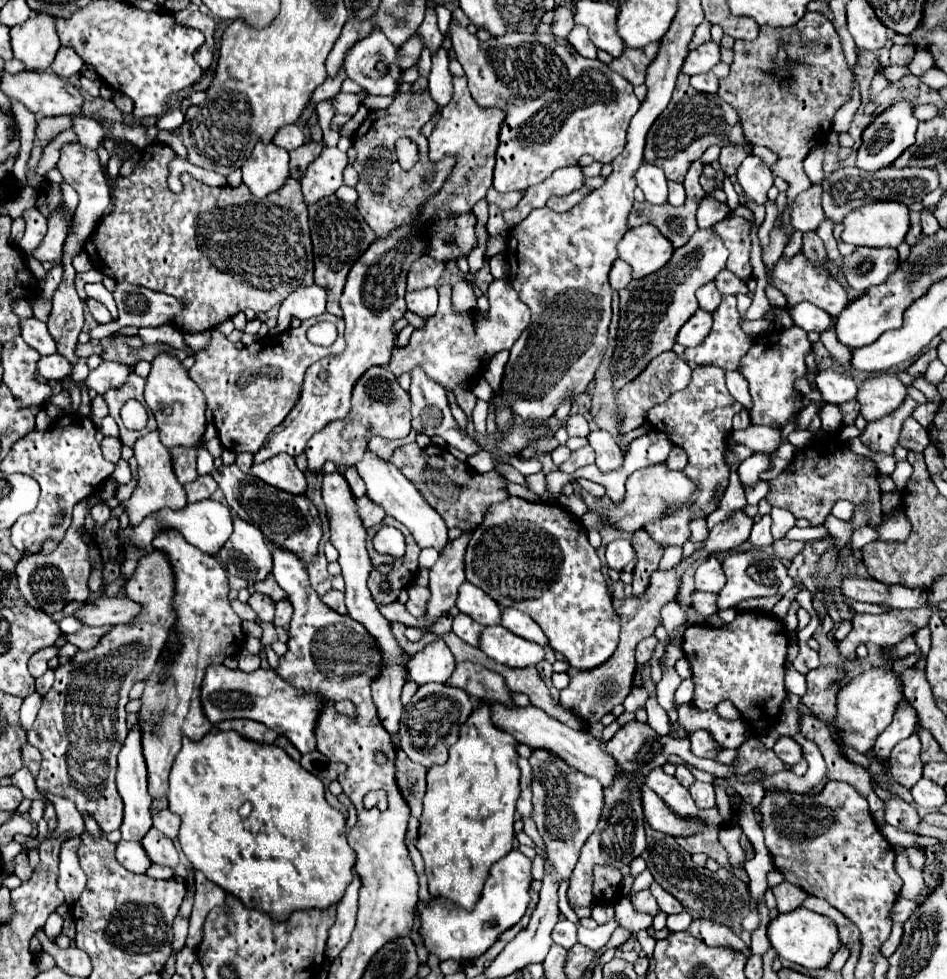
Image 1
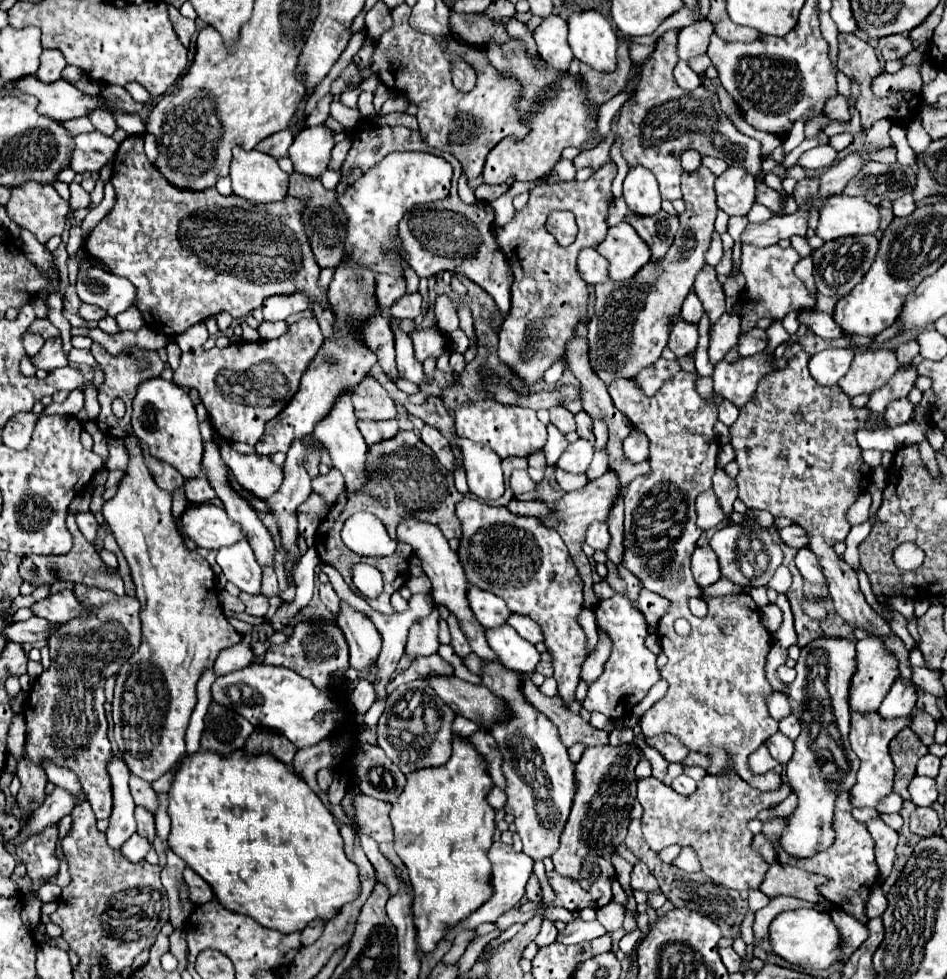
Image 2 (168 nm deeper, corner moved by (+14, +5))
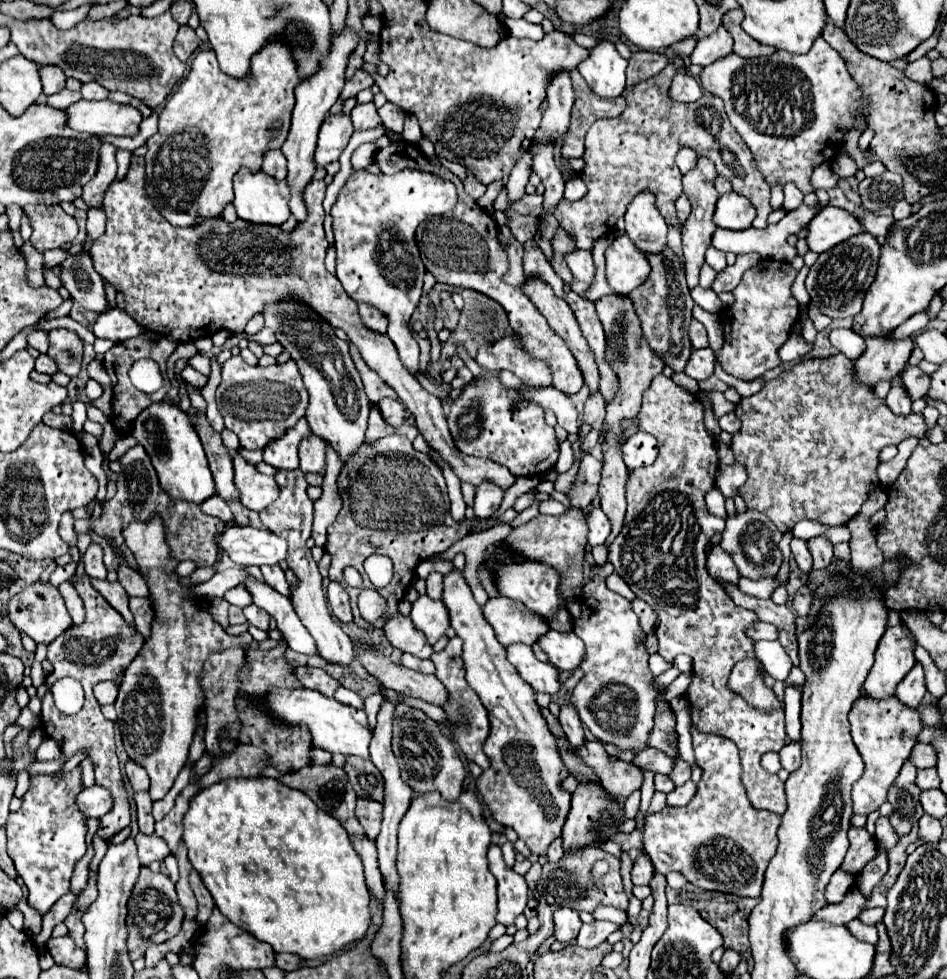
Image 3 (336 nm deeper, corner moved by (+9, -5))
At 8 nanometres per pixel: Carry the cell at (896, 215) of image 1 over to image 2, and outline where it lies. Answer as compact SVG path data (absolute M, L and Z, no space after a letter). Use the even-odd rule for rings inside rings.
M832 196L820 210L820 222L816 234L822 240L836 240L842 236L876 234L880 228L878 206L864 198Z

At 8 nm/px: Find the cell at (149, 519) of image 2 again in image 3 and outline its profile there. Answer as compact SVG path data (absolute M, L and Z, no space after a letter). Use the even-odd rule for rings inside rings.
M151 520L151 524L131 524L123 536L131 552L135 552L135 560L139 560L139 574L145 576L149 584L155 622L151 638L145 640L135 660L127 666L123 684L119 686L119 696L115 700L117 724L129 758L147 768L151 778L151 798L163 800L177 774L187 764L189 746L197 726L197 712L205 706L205 696L199 684L203 660L207 660L211 652L221 652L223 648L247 648L253 637L248 631L240 636L229 636L207 612L197 608L197 600L187 598L189 588L183 588L179 576L173 572L177 560L167 560L167 544L159 520Z

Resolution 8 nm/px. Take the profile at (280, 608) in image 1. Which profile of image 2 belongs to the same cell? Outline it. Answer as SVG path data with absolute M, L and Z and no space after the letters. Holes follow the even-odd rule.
M264 568L264 576L262 576L262 596L272 598L278 594L278 580L272 568Z

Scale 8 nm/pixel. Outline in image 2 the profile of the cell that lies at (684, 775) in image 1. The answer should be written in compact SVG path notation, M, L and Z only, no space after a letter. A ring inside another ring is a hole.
M636 736L634 742L642 748L646 760L652 764L652 776L658 778L658 780L664 780L664 776L666 776L666 768L668 768L666 758L662 758L662 754L658 754L658 750L654 750L652 746L646 744L646 738L644 738L644 736Z

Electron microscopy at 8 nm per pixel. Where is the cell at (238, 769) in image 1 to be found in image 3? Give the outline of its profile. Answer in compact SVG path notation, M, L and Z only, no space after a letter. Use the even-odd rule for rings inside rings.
M227 778L209 788L203 788L191 800L191 808L189 808L187 816L183 818L183 826L185 826L183 842L189 850L189 862L201 874L203 884L207 886L207 890L213 896L215 906L221 910L223 916L227 916L241 930L253 934L259 942L267 942L277 954L289 952L289 954L299 956L303 962L321 960L321 958L345 948L347 944L361 940L367 934L367 928L371 924L371 914L369 914L369 890L365 886L361 858L353 850L351 840L349 840L345 828L339 824L339 820L335 820L333 816L329 816L327 812L317 808L311 798L303 796L303 792L295 792L293 788L283 788L283 784L279 784L273 778Z

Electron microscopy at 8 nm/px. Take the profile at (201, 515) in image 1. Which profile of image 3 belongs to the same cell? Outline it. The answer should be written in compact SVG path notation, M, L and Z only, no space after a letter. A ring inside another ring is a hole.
M227 526L217 544L239 566L279 564L287 556L287 542L281 536L251 526Z

